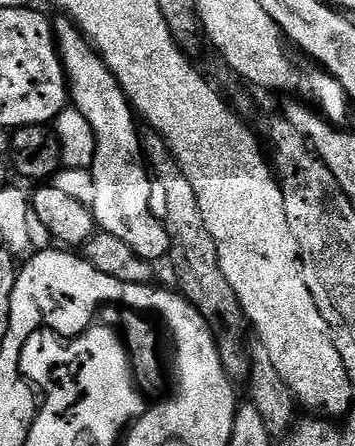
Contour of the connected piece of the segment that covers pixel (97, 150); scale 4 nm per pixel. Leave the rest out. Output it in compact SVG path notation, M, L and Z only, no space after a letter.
M61 19L58 25L56 22L55 44L72 108L86 119L96 141L91 166L91 212L96 228L121 240L142 260L156 263L166 256L168 241L149 209L149 175L143 160L143 141L140 136L137 138L135 114L97 50L85 40L76 25L67 19Z

